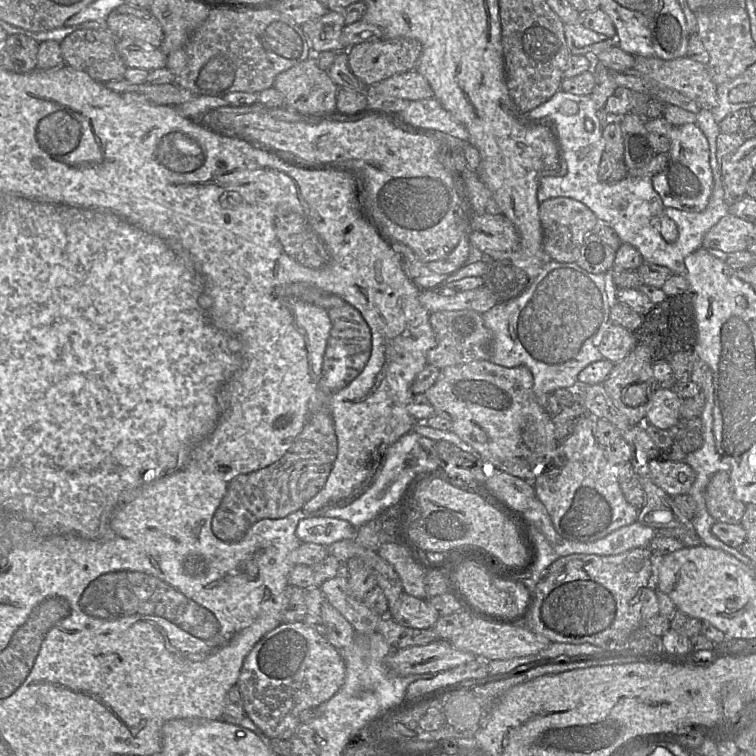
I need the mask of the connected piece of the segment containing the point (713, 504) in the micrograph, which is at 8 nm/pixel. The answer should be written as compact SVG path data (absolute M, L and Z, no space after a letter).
M717 472L710 479L705 502L709 514L715 522L740 524L747 505L736 499L730 476L727 472Z

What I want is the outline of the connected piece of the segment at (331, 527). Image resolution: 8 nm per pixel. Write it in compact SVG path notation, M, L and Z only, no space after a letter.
M313 516L299 521L296 536L302 543L316 543L328 546L343 539L352 539L356 529L340 518Z

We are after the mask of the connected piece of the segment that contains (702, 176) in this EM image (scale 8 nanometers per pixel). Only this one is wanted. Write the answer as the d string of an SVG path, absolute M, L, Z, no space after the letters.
M696 123L673 126L670 132L670 148L667 153L669 157L667 166L651 178L654 190L666 207L688 212L703 211L708 205L713 189L707 138Z

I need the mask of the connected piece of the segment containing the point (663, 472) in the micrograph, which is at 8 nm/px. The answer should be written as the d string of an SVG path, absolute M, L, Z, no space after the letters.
M654 459L648 465L652 481L672 497L688 494L696 479L695 471L685 461Z

